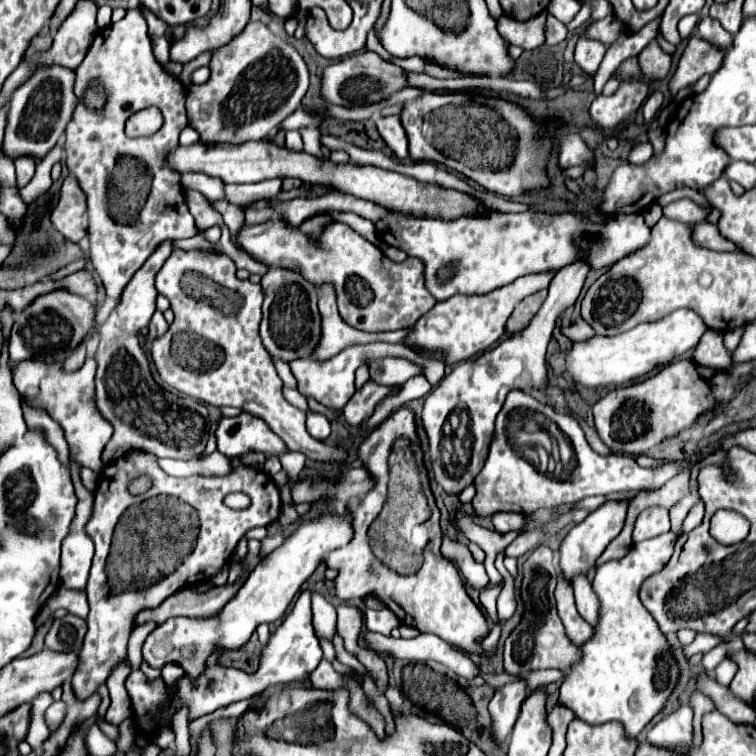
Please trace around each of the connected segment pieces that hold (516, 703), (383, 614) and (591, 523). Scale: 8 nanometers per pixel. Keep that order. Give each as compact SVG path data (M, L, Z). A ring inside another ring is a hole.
M518 680L512 684L506 684L504 688L494 692L494 698L488 704L490 716L492 716L492 740L496 746L504 746L508 740L508 734L512 732L512 726L520 714L520 706L526 698L526 682Z
M382 608L382 610L366 610L366 626L368 626L370 632L380 632L384 636L390 636L392 628L400 626L400 620L388 608Z
M608 500L602 506L598 506L594 512L590 512L586 516L584 522L576 524L570 534L564 538L562 546L560 546L560 568L566 574L566 578L570 580L572 576L580 574L580 572L588 572L590 568L594 568L596 558L604 552L604 548L620 534L622 526L624 526L624 518L626 518L626 510L628 510L628 502L630 500Z

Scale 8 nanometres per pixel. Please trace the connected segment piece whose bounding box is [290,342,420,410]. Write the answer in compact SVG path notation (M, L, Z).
M362 344L362 346L348 346L348 350L328 358L328 360L316 360L316 358L298 358L294 362L290 362L292 374L298 382L298 392L304 394L306 398L314 398L316 402L320 402L322 406L328 408L336 408L342 410L344 404L352 398L354 394L354 372L358 366L362 366L366 360L376 360L376 358L384 358L386 354L390 356L392 352L404 352L404 358L408 360L418 360L420 356L416 356L412 350L408 350L404 344Z

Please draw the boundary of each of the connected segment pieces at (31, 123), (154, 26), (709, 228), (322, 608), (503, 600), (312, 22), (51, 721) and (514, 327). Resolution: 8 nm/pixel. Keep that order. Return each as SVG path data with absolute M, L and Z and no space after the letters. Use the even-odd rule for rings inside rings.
M38 66L32 72L32 76L12 92L12 98L8 102L6 132L2 142L2 150L8 158L16 160L16 138L18 138L18 152L22 156L48 154L48 150L64 134L68 118L72 118L72 110L78 102L78 98L72 94L74 80L76 80L74 70L68 70L66 66ZM16 124L28 124L28 126L22 126L16 134Z
M140 4L140 12L144 14L144 18L146 18L146 22L148 22L148 32L150 32L150 38L152 38L152 40L154 40L154 38L160 38L160 36L166 34L168 24L166 24L164 20L156 18L156 14L152 14L150 10L146 10L142 4Z
M700 222L700 224L694 226L692 242L702 246L702 248L708 248L708 250L720 250L720 252L738 250L730 240L720 236L720 232L718 232L718 228L714 224L708 224L708 222Z
M316 590L312 592L312 620L318 636L332 640L336 630L336 608Z
M498 554L495 561L495 567L500 572L503 584L502 592L498 596L498 614L514 614L516 612L516 588L514 588L514 579L504 566L505 555Z
M352 2L354 10L352 24L346 30L334 30L328 24L324 10L312 8L306 20L306 38L312 42L318 54L324 58L342 58L354 52L364 50L364 6L360 2Z
M60 700L60 702L54 702L54 704L46 710L46 724L48 724L51 732L54 732L54 730L62 724L64 716L66 716L66 704L64 704L62 700Z
M536 292L536 294L532 294L532 296L524 298L524 300L516 306L514 314L510 316L508 326L506 326L506 334L514 334L514 332L522 330L524 326L528 326L528 322L532 320L532 316L540 310L544 298L546 298L546 292Z

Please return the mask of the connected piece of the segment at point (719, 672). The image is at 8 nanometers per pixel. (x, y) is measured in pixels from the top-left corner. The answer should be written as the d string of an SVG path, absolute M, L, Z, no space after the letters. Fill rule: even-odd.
M726 658L715 669L716 681L723 686L729 686L736 672L736 663Z

